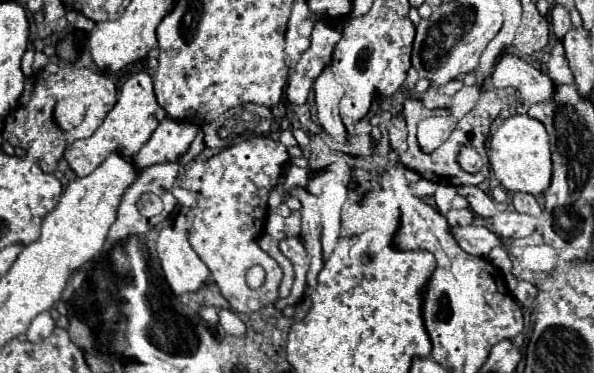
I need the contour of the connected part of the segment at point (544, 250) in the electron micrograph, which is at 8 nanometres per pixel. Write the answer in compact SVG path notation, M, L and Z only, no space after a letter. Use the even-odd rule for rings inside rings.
M529 245L521 251L521 263L531 271L551 273L557 267L557 255L551 245Z

